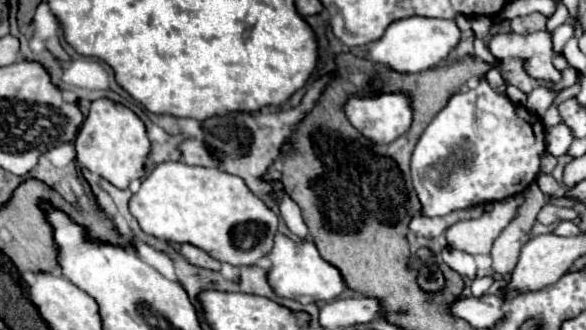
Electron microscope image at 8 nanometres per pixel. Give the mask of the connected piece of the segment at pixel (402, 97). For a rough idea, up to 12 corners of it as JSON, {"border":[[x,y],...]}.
{"border":[[406,92],[348,96],[346,118],[372,142],[412,124]]}

